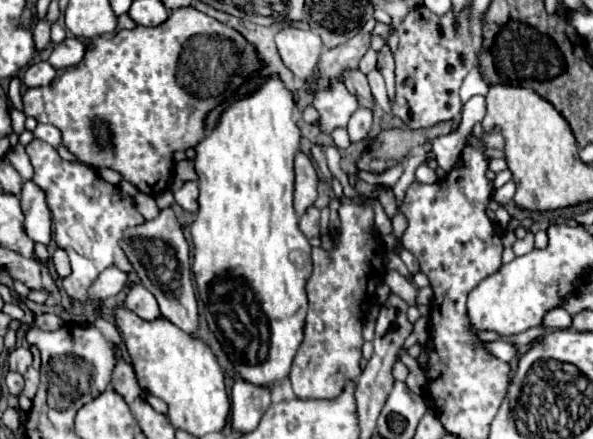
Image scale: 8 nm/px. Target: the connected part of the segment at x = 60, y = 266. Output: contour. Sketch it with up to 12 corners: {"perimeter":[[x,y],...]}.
{"perimeter":[[62,248],[54,252],[52,260],[58,276],[70,274],[70,260]]}

